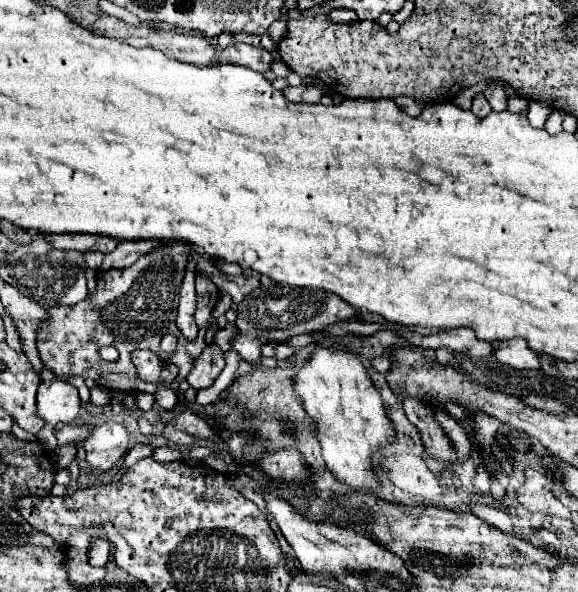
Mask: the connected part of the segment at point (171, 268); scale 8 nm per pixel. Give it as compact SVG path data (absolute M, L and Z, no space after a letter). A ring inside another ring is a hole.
M168 241L168 245L158 245L156 253L146 253L142 255L132 267L128 269L110 269L106 275L98 277L98 291L94 297L84 299L76 305L70 307L52 307L48 311L50 319L42 325L42 329L38 331L38 339L36 339L36 347L40 353L40 359L44 363L44 367L50 367L56 375L60 375L62 379L68 379L72 375L80 375L84 379L92 379L98 381L96 385L102 385L106 389L118 389L118 391L146 391L146 393L154 393L156 385L144 383L138 379L138 375L134 373L132 361L130 361L130 353L134 349L154 349L156 355L162 355L160 351L160 339L166 333L174 333L178 335L176 329L176 313L178 313L178 301L180 301L180 285L184 279L184 269L188 265L188 261L192 261L192 245L188 245L188 241ZM104 345L114 345L120 351L120 359L118 361L104 361L98 355L98 349Z

